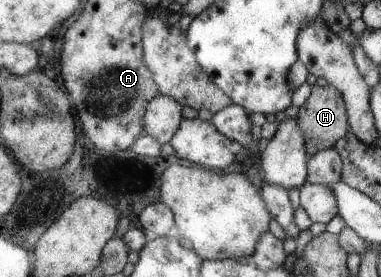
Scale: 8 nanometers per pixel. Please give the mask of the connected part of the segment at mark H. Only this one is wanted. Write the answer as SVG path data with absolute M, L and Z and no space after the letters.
M314 85L311 89L311 96L300 107L295 119L298 127L302 130L305 139L305 150L308 157L313 156L320 150L334 148L339 140L350 131L347 120L347 108L344 105L342 94L332 86Z

